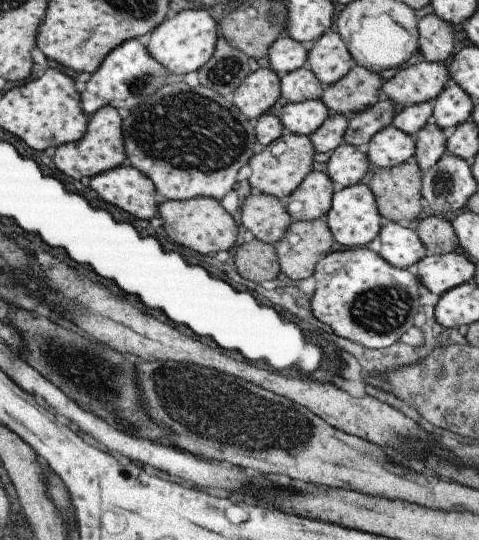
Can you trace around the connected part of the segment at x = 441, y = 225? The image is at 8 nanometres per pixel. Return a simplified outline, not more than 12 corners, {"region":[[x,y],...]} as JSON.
{"region":[[431,215],[413,227],[431,255],[460,246],[452,222]]}

